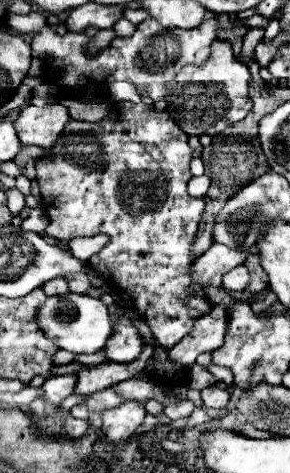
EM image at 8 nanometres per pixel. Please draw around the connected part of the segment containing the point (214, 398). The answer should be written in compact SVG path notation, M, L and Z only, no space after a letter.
M214 385L214 387L206 387L206 389L202 389L200 393L202 393L202 403L204 403L204 407L224 409L224 407L228 405L228 399L230 399L228 391L222 389L222 387L218 387L218 385Z

